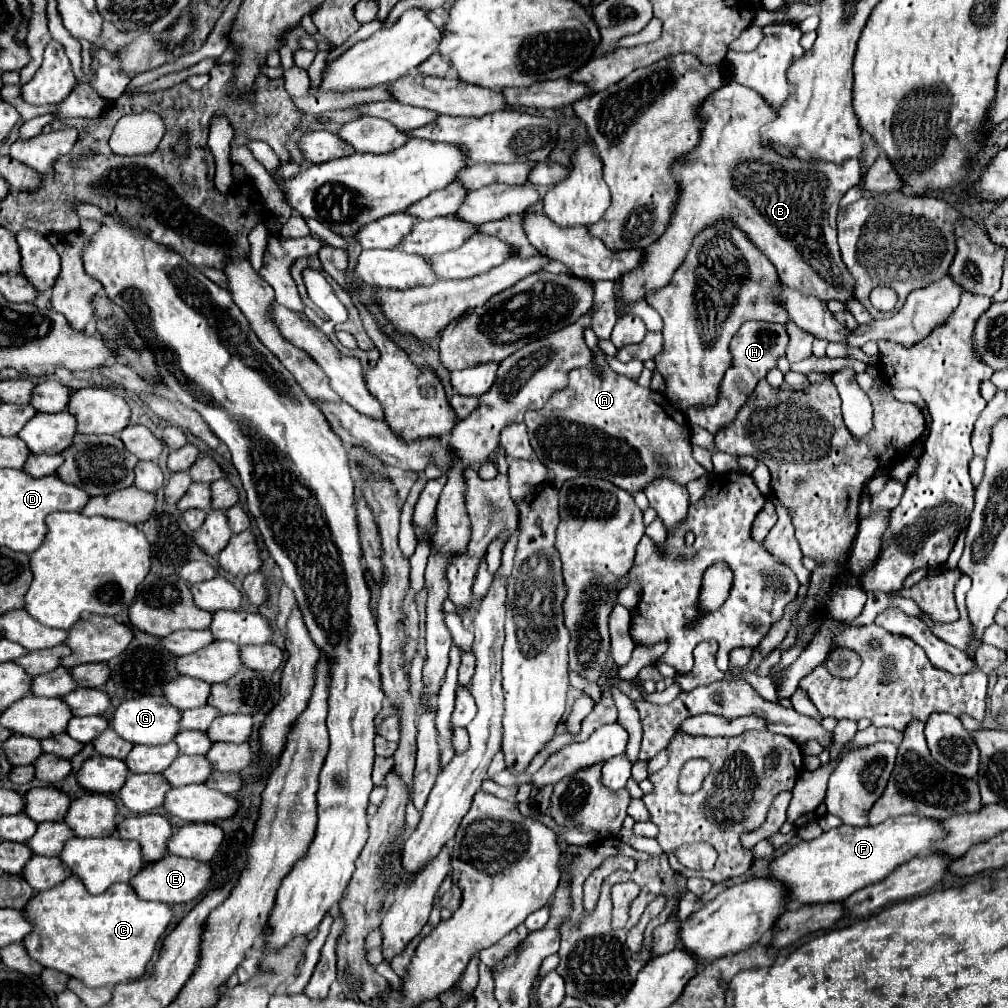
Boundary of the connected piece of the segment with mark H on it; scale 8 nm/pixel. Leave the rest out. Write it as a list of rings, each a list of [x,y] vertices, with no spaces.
[[[744,322],[736,336],[730,342],[730,352],[732,352],[732,366],[726,370],[726,376],[720,382],[718,388],[718,404],[712,404],[710,408],[688,408],[688,420],[690,424],[700,424],[708,432],[716,434],[718,428],[724,424],[732,422],[736,412],[742,408],[742,404],[748,400],[756,384],[766,378],[768,370],[776,368],[778,356],[784,356],[788,346],[788,334],[782,324],[770,324],[770,322]]]

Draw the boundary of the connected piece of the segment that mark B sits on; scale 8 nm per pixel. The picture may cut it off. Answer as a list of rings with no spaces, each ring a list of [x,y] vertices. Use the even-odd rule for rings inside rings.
[[[726,82],[718,88],[718,92],[712,92],[702,108],[702,138],[700,144],[692,152],[686,154],[684,160],[676,162],[672,172],[678,180],[678,204],[674,208],[674,216],[666,228],[666,232],[660,236],[658,242],[650,244],[646,248],[646,264],[638,268],[638,272],[630,272],[630,276],[622,276],[622,302],[616,302],[616,310],[624,304],[642,300],[646,290],[662,288],[670,282],[676,268],[686,258],[692,238],[706,228],[708,224],[714,224],[714,220],[730,218],[734,220],[748,236],[750,240],[768,256],[768,260],[776,266],[780,280],[806,294],[814,294],[820,300],[852,300],[854,298],[854,278],[850,276],[848,268],[842,264],[838,242],[836,242],[836,214],[838,214],[838,202],[840,198],[862,180],[860,162],[858,160],[846,160],[842,166],[828,164],[828,162],[812,162],[806,164],[796,158],[782,158],[774,150],[762,146],[760,142],[760,126],[774,120],[776,110],[770,108],[760,94],[754,90],[738,84],[738,82]]]

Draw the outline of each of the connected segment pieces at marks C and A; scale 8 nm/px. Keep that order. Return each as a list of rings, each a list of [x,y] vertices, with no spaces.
[[[76,876],[66,878],[56,888],[38,892],[28,906],[24,908],[28,920],[34,924],[34,932],[24,938],[24,946],[28,954],[44,964],[46,968],[66,972],[72,978],[82,980],[86,986],[116,986],[120,982],[138,980],[146,972],[146,964],[150,962],[156,942],[160,940],[162,932],[168,928],[172,920],[172,910],[168,904],[162,902],[148,902],[140,900],[130,884],[114,884],[110,892],[102,896],[94,896],[86,892],[86,886]]]
[[[596,352],[594,360],[604,370],[602,380],[594,376],[588,368],[572,370],[568,376],[566,388],[554,392],[554,396],[550,396],[550,400],[546,402],[542,410],[526,412],[524,424],[528,428],[530,444],[536,452],[536,458],[554,474],[554,478],[560,482],[576,478],[576,476],[602,478],[602,480],[610,480],[618,488],[624,488],[632,494],[636,490],[644,490],[644,486],[650,484],[654,476],[660,474],[660,466],[656,464],[656,458],[668,460],[666,474],[674,478],[678,484],[686,484],[690,480],[702,478],[706,470],[692,458],[690,430],[688,430],[684,412],[668,406],[668,400],[664,394],[654,392],[650,388],[642,388],[636,382],[628,380],[626,376],[612,372],[608,364],[604,362],[602,352]]]

